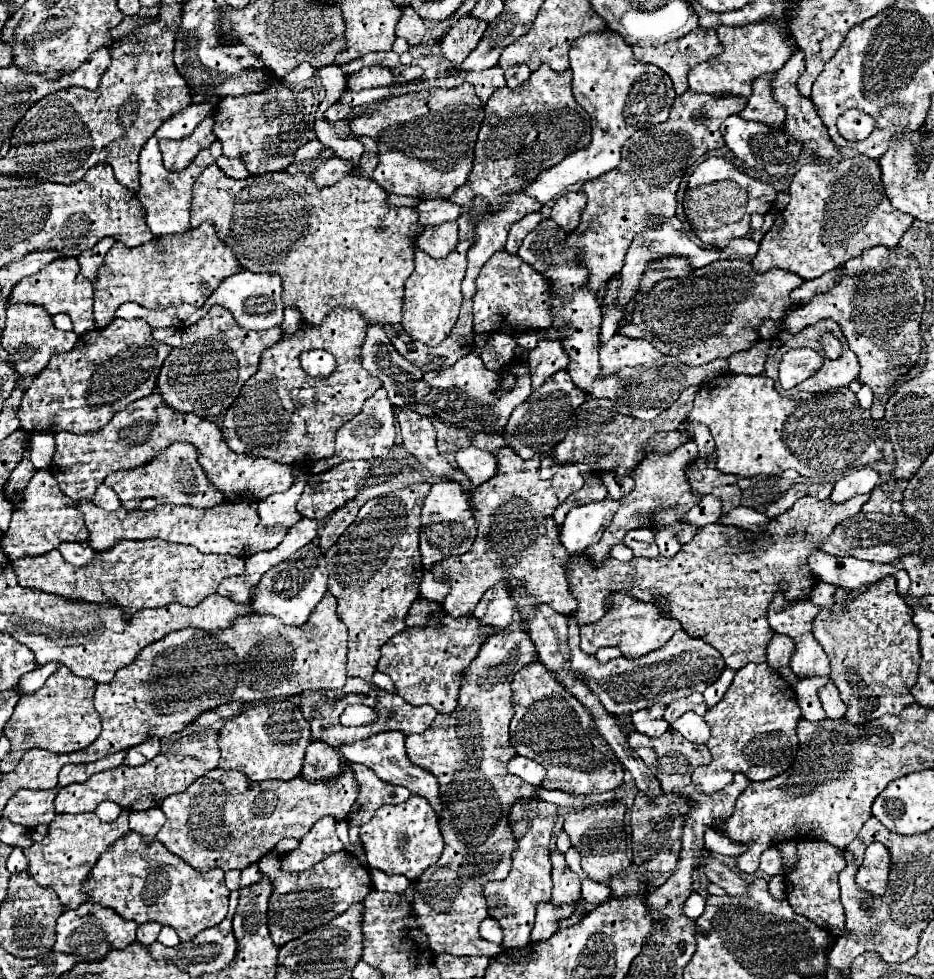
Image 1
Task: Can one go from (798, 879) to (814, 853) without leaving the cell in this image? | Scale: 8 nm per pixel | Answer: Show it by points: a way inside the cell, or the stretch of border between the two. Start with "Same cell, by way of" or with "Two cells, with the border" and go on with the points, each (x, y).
Same cell, by way of (809, 866)

